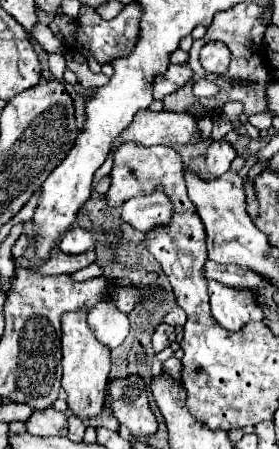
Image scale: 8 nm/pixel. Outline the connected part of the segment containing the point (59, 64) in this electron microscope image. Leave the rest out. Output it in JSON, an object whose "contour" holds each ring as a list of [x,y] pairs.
{"contour":[[[49,54],[48,65],[52,75],[56,79],[61,80],[66,68],[66,62],[63,54]]]}

